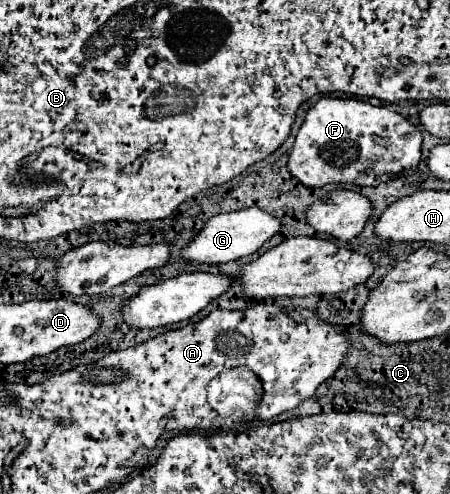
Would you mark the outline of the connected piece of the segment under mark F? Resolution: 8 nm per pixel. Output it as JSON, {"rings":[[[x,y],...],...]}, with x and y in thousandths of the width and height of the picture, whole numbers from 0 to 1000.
{"rings":[[[713,196],[678,229],[638,338],[678,379],[718,379],[727,370],[789,370],[811,379],[860,370],[896,346],[904,346],[904,354],[922,350],[931,322],[936,265],[896,233],[802,200]]]}

